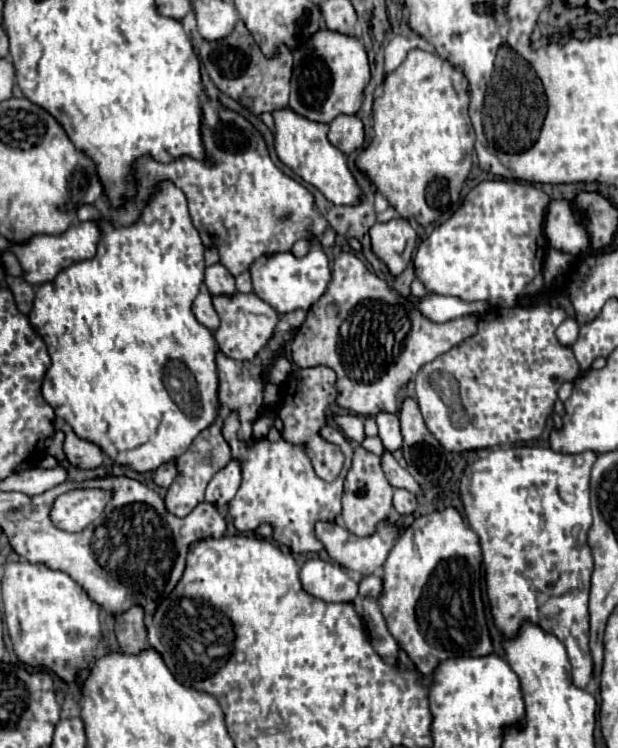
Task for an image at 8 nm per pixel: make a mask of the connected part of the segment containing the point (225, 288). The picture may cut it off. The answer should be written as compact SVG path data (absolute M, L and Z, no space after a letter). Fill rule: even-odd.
M213 264L213 266L205 268L205 286L211 292L211 296L233 296L233 294L237 294L235 278L221 264Z

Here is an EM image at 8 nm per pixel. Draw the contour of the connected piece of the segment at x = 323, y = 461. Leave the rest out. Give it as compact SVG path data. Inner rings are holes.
M329 366L297 368L293 372L293 376L287 380L281 404L277 408L277 414L283 420L281 436L291 444L301 446L309 454L315 474L327 482L333 482L343 468L341 448L337 444L327 442L321 436L321 428L327 424L329 406L333 406L337 402L337 398L339 398L339 390L337 390L337 376L335 376L333 368L329 368Z

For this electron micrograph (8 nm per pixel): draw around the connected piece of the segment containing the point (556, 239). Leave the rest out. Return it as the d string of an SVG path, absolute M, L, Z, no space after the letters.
M553 200L549 204L545 234L549 244L561 252L579 256L589 250L585 226L577 222L577 214L573 214L573 206L569 206L567 200Z

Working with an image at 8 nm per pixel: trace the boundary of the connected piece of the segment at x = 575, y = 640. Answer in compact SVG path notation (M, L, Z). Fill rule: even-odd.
M518 445L517 448L495 448L485 460L465 468L461 478L461 496L471 530L479 536L483 548L483 566L487 596L497 628L505 638L515 638L521 624L533 622L549 634L555 634L567 648L573 666L573 684L585 688L593 678L593 660L589 652L589 584L593 574L593 554L587 542L591 528L589 476L597 454L559 454L551 448Z

